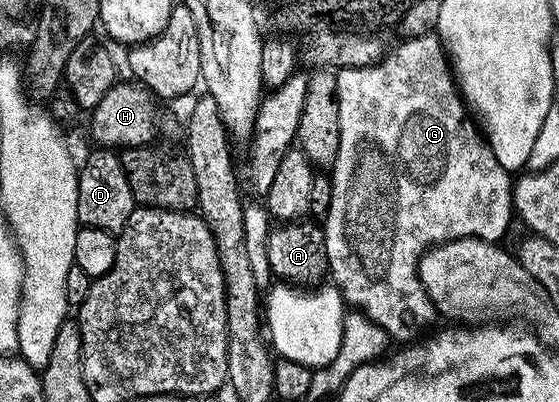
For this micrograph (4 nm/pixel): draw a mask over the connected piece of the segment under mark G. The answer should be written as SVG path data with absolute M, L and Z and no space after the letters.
M439 36L410 37L401 42L393 53L391 50L377 65L367 65L361 69L341 69L336 73L340 108L340 142L338 159L330 170L332 199L323 227L326 235L329 276L331 282L343 295L345 302L351 308L366 314L372 322L378 323L391 338L410 341L417 336L416 331L426 326L436 315L435 307L418 277L418 263L421 257L430 248L458 240L460 237L477 237L499 242L500 236L507 231L508 224L514 221L512 208L514 181L509 170L504 169L502 163L498 163L498 159L494 159L494 151L484 140L484 134L478 128L477 122L470 116L470 110L456 84L448 54L444 52L444 44L440 42Z

